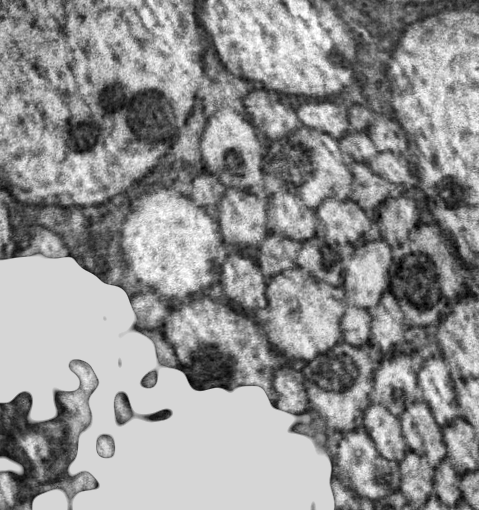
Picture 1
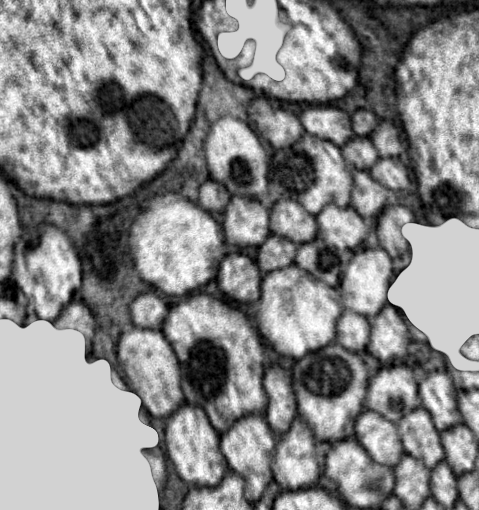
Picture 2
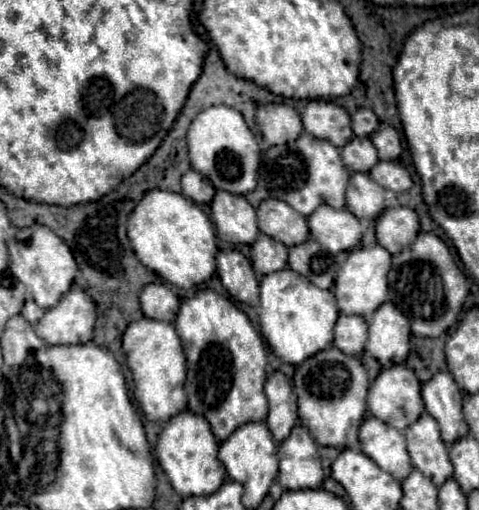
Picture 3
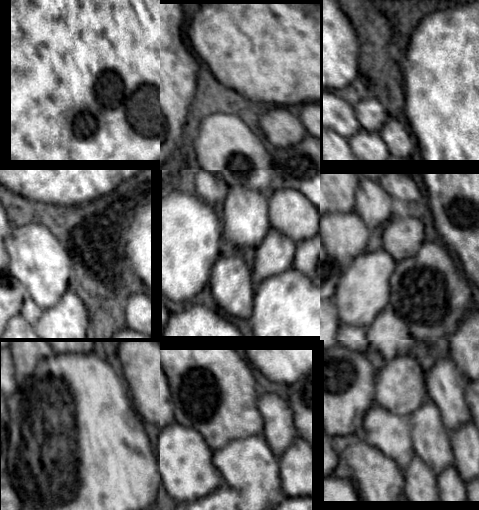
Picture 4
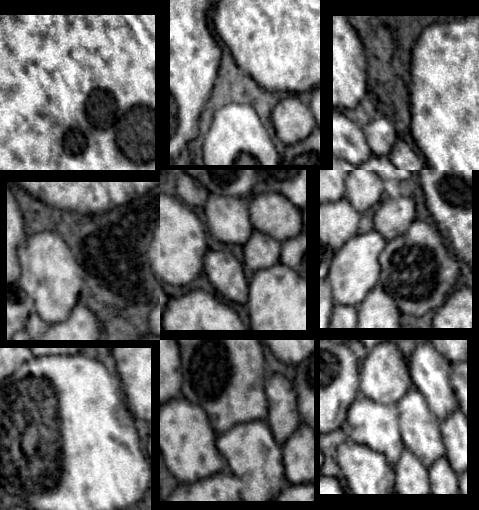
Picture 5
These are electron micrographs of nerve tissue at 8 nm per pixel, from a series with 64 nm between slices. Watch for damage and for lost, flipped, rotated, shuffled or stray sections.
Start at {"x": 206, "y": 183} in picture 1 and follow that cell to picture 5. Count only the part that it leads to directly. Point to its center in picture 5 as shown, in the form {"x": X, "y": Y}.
{"x": 194, "y": 195}

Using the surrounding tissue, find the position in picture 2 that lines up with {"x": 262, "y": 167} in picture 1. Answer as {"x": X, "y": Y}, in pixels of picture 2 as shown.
{"x": 267, "y": 175}

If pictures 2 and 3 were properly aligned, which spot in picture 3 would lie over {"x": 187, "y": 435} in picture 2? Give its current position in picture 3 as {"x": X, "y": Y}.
{"x": 183, "y": 441}

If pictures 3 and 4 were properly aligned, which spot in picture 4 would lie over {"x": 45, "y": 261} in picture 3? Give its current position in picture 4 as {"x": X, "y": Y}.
{"x": 42, "y": 259}

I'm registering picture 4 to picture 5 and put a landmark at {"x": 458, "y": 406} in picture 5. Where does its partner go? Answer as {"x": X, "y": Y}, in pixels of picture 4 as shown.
{"x": 472, "y": 421}

